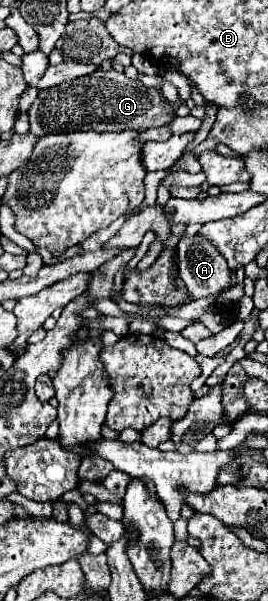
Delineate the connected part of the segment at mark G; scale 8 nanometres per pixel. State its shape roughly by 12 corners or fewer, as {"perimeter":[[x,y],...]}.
{"perimeter":[[114,69],[42,89],[30,131],[168,125],[158,89]]}

